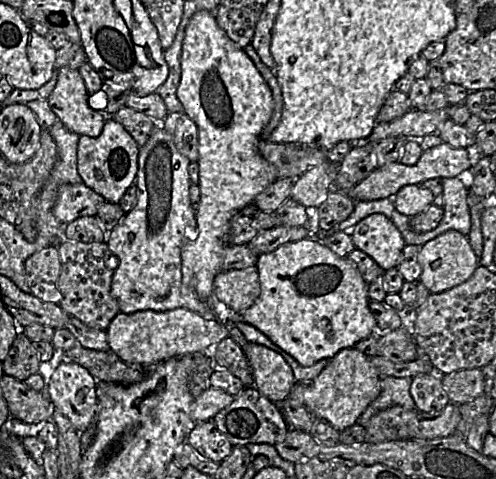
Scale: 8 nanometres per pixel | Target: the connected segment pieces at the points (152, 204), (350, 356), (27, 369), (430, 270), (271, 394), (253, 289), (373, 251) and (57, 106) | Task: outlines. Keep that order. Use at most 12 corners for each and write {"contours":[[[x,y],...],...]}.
{"contours":[[[160,123],[139,148],[137,203],[105,237],[121,313],[185,308],[197,236],[190,161]],[[343,349],[307,384],[304,406],[341,432],[379,396],[371,358]],[[19,332],[2,362],[4,374],[24,382],[44,366]],[[456,230],[421,246],[419,281],[431,294],[464,283],[479,265]],[[248,341],[242,351],[258,391],[273,403],[296,381],[283,357]],[[256,267],[221,271],[212,295],[235,312],[260,294]],[[384,214],[351,230],[355,248],[384,271],[397,268],[406,243]],[[77,69],[59,70],[48,103],[79,136],[98,137],[106,118],[89,105]]]}

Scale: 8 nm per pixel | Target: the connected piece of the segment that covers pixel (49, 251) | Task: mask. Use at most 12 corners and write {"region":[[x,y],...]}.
{"region":[[57,246],[25,260],[33,296],[59,305]]}

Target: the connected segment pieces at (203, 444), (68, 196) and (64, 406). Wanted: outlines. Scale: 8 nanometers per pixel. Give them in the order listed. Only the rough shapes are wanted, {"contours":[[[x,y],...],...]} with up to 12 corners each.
{"contours":[[[213,420],[194,423],[186,442],[221,463],[233,449]],[[84,183],[59,188],[53,215],[63,225],[95,216],[104,198]],[[59,362],[47,396],[80,433],[95,423],[97,383],[86,368]]]}

